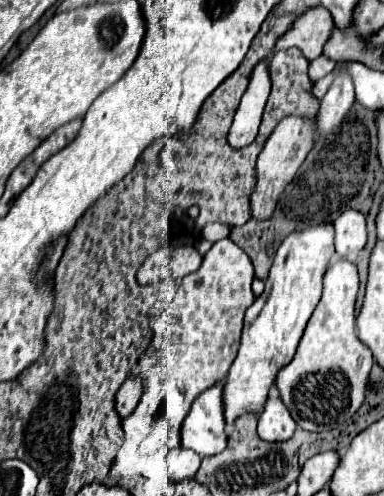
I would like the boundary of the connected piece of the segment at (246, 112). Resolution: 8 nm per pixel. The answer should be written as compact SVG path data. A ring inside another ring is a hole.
M263 59L251 73L249 87L241 99L241 105L235 113L233 125L229 129L229 145L231 147L245 147L257 137L257 129L261 123L261 115L271 91L269 79L269 59Z

